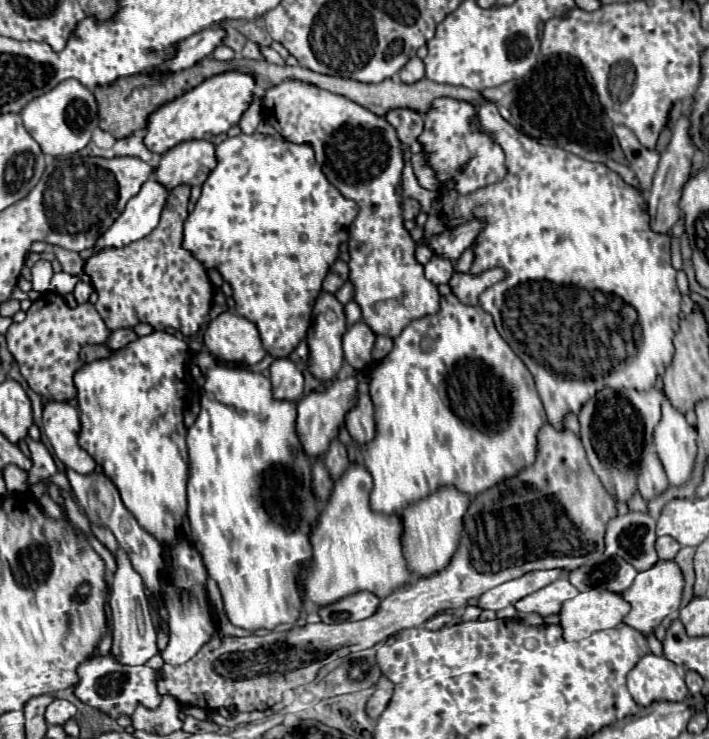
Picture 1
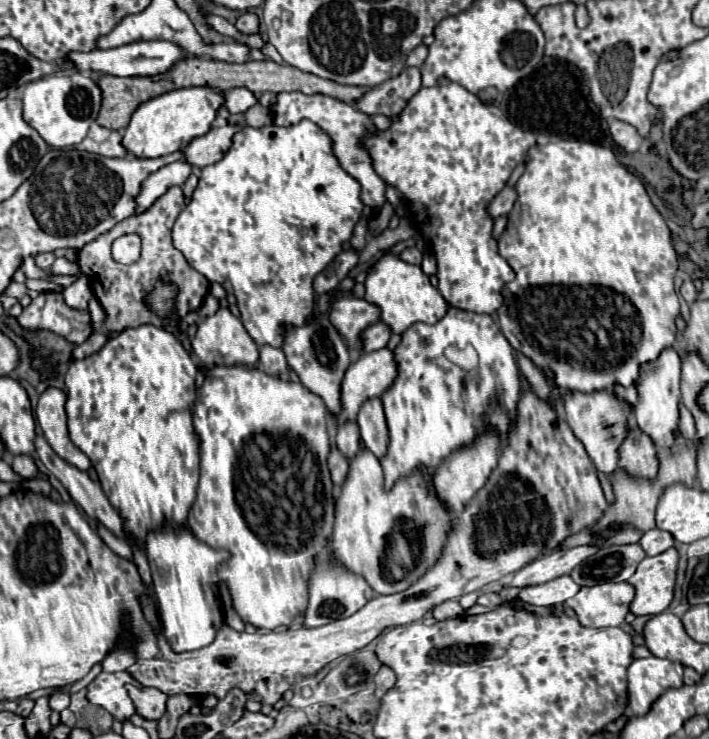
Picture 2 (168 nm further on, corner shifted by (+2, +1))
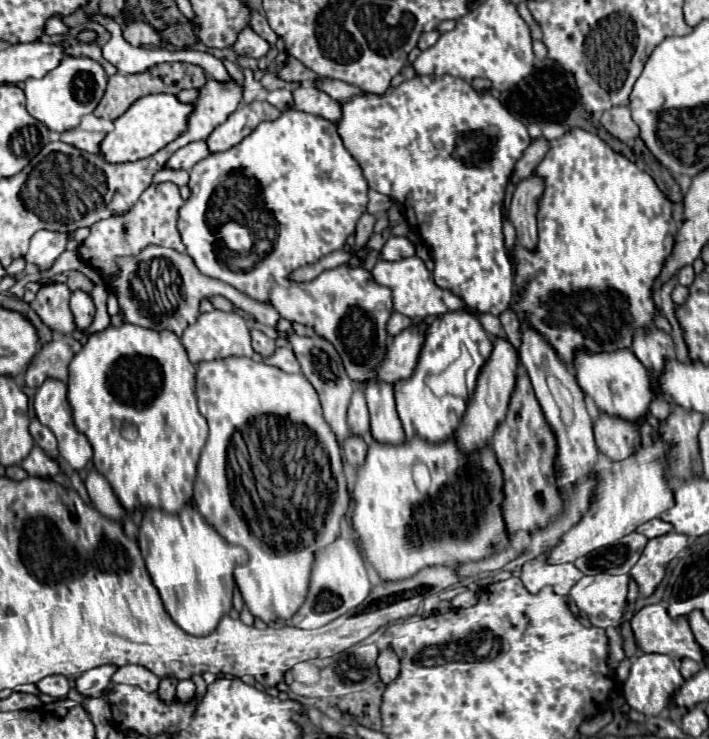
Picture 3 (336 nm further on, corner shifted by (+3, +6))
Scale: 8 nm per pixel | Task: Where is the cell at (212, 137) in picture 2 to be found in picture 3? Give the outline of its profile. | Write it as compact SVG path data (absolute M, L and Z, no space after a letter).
M259 100L237 108L227 118L227 122L223 122L221 126L217 126L209 134L209 138L205 140L207 146L209 146L209 152L229 150L231 146L239 144L259 122L277 120L279 116L281 116L281 112L275 106L271 106L269 102L259 102Z

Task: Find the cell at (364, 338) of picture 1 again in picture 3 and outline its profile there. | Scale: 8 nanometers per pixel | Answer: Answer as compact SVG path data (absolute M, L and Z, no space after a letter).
M391 314L391 318L389 318L389 326L387 326L387 330L389 330L389 336L397 336L401 330L405 330L405 328L409 328L411 326L411 320L407 318L407 316L403 316L403 314Z

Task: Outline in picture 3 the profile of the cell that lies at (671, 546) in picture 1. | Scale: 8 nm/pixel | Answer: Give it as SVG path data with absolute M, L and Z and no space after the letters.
M653 518L653 520L649 520L649 522L645 522L645 524L641 524L637 528L637 532L645 534L649 540L651 538L659 538L663 534L669 534L671 530L673 530L673 526L669 526L669 522L663 522L661 518Z

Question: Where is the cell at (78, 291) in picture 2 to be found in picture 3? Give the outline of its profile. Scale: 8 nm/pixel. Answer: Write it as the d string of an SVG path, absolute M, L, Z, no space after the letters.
M75 290L71 294L71 312L75 316L75 324L79 330L87 330L95 316L95 304L91 296L83 290Z

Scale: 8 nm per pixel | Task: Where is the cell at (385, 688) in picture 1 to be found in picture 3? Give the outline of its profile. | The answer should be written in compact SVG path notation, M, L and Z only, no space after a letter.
M383 648L377 658L377 668L379 668L379 678L383 684L389 684L397 678L399 674L399 658L391 648Z

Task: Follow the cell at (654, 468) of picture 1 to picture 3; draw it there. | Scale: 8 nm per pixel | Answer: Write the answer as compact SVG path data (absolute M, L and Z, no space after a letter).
M601 414L593 424L597 448L605 452L613 462L621 462L633 456L641 448L639 426L643 422L645 422L643 416L637 420L625 420L625 418Z

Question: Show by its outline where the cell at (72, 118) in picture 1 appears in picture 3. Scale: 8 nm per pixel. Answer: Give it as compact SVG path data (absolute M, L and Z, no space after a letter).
M67 56L55 70L45 74L43 78L25 80L27 110L33 118L37 118L49 130L63 134L67 130L77 128L81 118L85 114L91 114L97 108L97 104L105 92L105 84L107 84L107 74L95 60Z

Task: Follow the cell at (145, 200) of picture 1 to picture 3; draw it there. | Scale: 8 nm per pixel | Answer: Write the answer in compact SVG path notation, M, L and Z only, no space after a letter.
M205 140L201 142L193 142L193 144L187 144L183 146L181 150L177 150L169 160L167 160L167 168L171 170L191 170L199 160L207 158L211 152L207 150L207 144Z

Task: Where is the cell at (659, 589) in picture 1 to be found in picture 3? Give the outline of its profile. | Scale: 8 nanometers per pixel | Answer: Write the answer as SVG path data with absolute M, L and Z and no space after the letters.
M669 532L665 536L649 540L639 562L631 568L629 576L637 582L641 596L649 598L665 578L667 564L687 546L687 536Z

